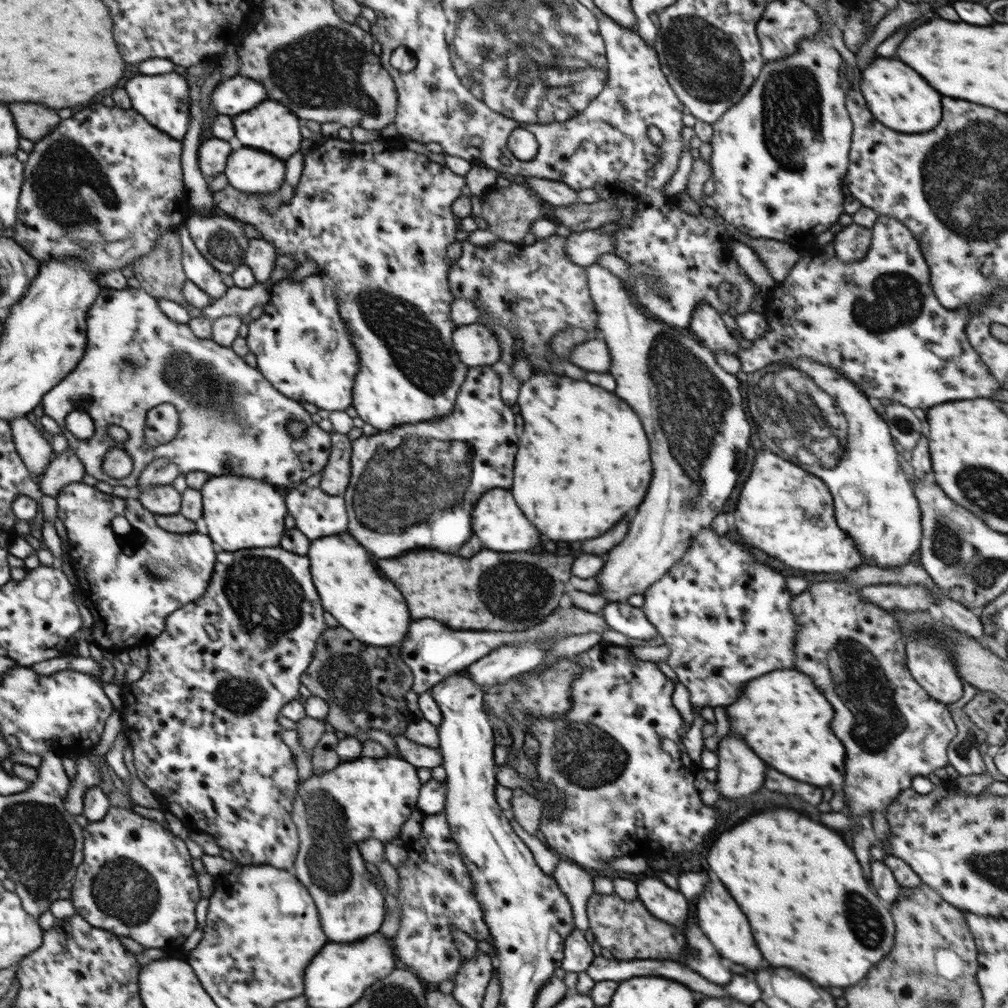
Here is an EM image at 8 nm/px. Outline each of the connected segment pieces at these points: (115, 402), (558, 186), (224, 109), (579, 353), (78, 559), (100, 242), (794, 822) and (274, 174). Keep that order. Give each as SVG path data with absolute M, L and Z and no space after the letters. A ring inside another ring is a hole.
M127 286L125 289L112 289L112 288L103 288L101 293L96 296L94 304L90 306L88 310L88 316L86 316L86 328L87 328L87 346L84 352L84 356L80 359L80 362L76 365L73 372L66 375L52 390L49 390L45 394L45 400L42 401L42 413L47 414L50 418L53 418L58 426L60 427L60 432L66 437L68 442L68 448L74 450L74 453L78 455L82 464L84 464L85 472L97 478L98 481L106 482L112 487L116 486L126 486L128 489L133 490L138 486L140 482L141 473L144 472L146 468L156 458L168 458L172 460L175 465L180 467L180 474L186 474L193 472L193 470L199 470L203 473L214 472L214 474L234 474L234 476L248 476L248 478L258 478L258 480L266 480L268 484L278 484L278 486L286 486L290 482L295 484L298 482L306 481L306 478L310 478L312 474L322 471L326 466L326 463L329 459L330 449L331 449L331 433L324 431L318 423L312 420L310 412L306 411L302 407L302 403L298 403L291 398L288 398L282 392L278 392L271 384L266 380L266 377L261 373L261 370L258 370L258 367L252 367L248 365L241 356L238 356L238 353L231 348L226 348L224 346L219 346L216 342L213 342L211 339L202 339L197 338L193 333L193 329L188 326L188 323L182 324L179 322L174 322L169 316L167 316L160 307L160 301L157 298L154 298L149 292L145 291L142 288L133 288ZM160 404L174 404L176 410L178 411L178 416L180 420L180 426L174 440L166 443L160 444L158 446L152 447L146 443L144 439L144 428L146 426L147 411L152 410L155 406L160 406ZM72 411L82 411L88 413L90 418L93 420L95 431L94 434L89 438L89 440L80 440L74 436L72 431L69 431L66 428L65 420L66 415ZM290 419L296 419L296 421L302 421L306 423L306 434L302 438L292 438L288 432L286 432L286 423ZM116 424L116 426L121 426L128 432L129 439L125 442L113 441L108 434L108 429L110 425ZM112 448L120 448L124 452L128 452L128 456L132 458L133 469L132 472L124 478L114 478L104 472L102 469L102 460L106 456L108 450Z
M526 177L526 186L530 187L546 204L554 207L566 207L578 202L578 191L562 181L544 178Z
M236 75L225 77L215 86L210 102L218 114L238 114L260 105L268 98L266 87L257 79Z
M592 339L570 352L568 360L585 371L608 373L612 357L603 339Z
M81 482L70 483L58 492L57 514L59 525L69 543L65 555L71 564L70 574L85 595L83 604L93 615L91 632L93 642L101 648L128 648L138 642L152 642L152 638L165 632L168 618L188 603L196 603L206 593L212 580L216 550L208 536L204 534L176 534L158 526L156 517L131 496L120 498L114 493L108 494ZM124 516L130 523L128 534L118 535L112 529L112 520Z
M88 102L88 104L88 108L85 107L74 113L72 117L61 119L60 124L49 136L35 141L34 148L29 152L28 161L24 163L24 181L22 181L22 190L20 191L18 217L16 225L13 226L15 231L13 240L29 251L39 265L44 261L50 261L52 257L78 257L78 259L88 261L87 266L92 267L94 272L104 275L113 269L124 271L130 267L128 263L134 257L146 256L146 253L153 252L152 249L156 247L156 243L160 241L162 235L186 223L186 220L191 216L192 205L189 202L184 202L186 188L184 188L185 182L182 182L182 170L180 170L182 141L167 135L165 131L150 123L145 115L138 114L138 111L132 108L108 107L102 103L90 104Z
M768 810L768 812L758 814L758 816L750 816L740 826L736 826L730 832L724 832L719 836L710 848L707 861L709 872L714 873L724 883L728 892L732 894L732 898L742 908L742 912L748 916L748 920L752 924L752 934L756 938L756 944L758 944L764 960L768 960L770 966L774 966L774 968L790 968L796 974L804 974L806 978L810 978L818 986L836 986L836 988L844 989L861 981L864 974L871 972L894 946L896 929L890 906L881 900L874 889L871 888L872 886L868 883L868 880L864 878L862 864L856 859L853 847L850 848L846 844L846 840L840 834L836 834L834 830L830 830L822 824L816 824L816 822L796 814L792 810Z
M240 148L230 154L226 163L230 186L248 194L277 193L284 184L286 167L282 160L252 148Z

